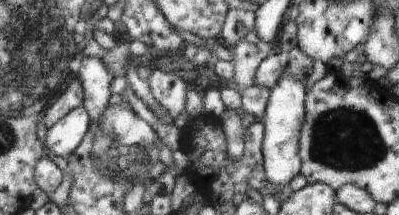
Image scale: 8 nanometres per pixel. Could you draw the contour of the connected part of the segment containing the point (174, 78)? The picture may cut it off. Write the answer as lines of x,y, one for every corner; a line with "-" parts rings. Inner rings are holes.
153,69
147,79
153,98
174,116
185,109
186,87
185,81
173,73
160,69

